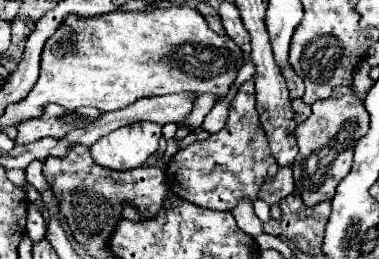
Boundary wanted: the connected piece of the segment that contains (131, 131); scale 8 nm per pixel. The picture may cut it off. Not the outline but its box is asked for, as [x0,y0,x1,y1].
[90,123,160,171]

